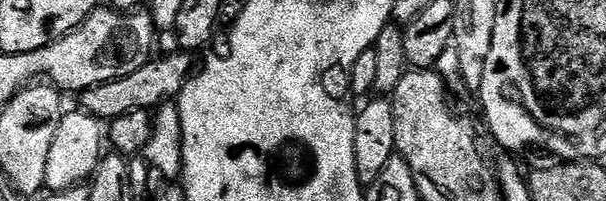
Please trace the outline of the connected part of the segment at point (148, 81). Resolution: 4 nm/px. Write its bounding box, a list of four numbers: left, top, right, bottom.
[80,53,194,121]

